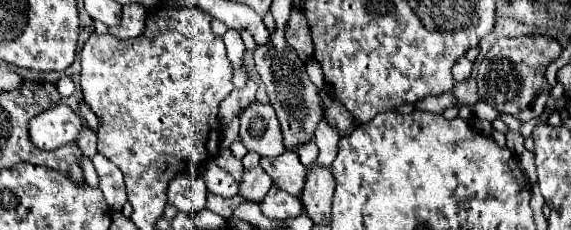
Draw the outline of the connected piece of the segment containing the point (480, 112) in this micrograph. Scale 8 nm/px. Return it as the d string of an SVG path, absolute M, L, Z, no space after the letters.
M478 101L474 107L472 107L472 111L476 113L476 117L480 117L480 119L488 119L488 121L494 121L494 119L498 119L502 113L498 111L498 109L494 109L490 103L486 103L486 101Z

